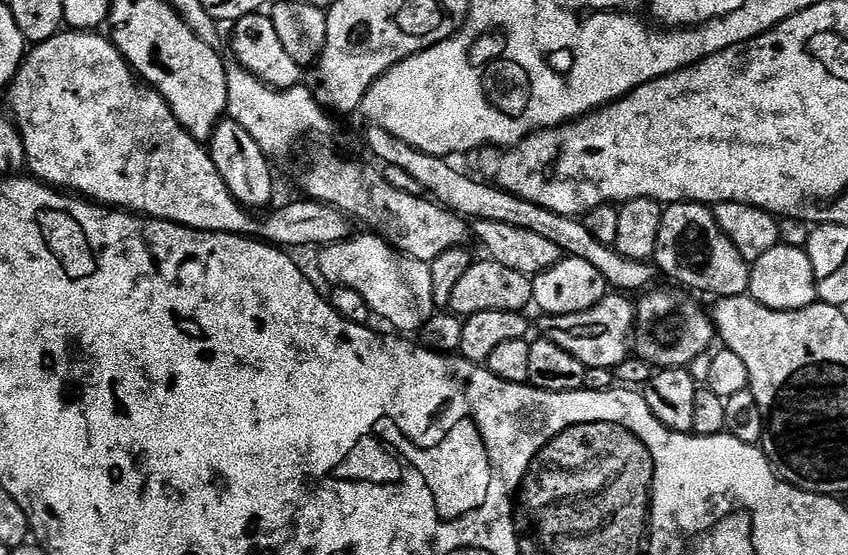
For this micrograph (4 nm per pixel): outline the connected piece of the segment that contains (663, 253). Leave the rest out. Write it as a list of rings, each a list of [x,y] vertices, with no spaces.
[[[684,201],[664,208],[652,260],[660,272],[685,285],[680,286],[710,294],[712,298],[732,297],[748,291],[749,261],[742,259],[738,248],[722,234],[711,209],[705,204]]]

